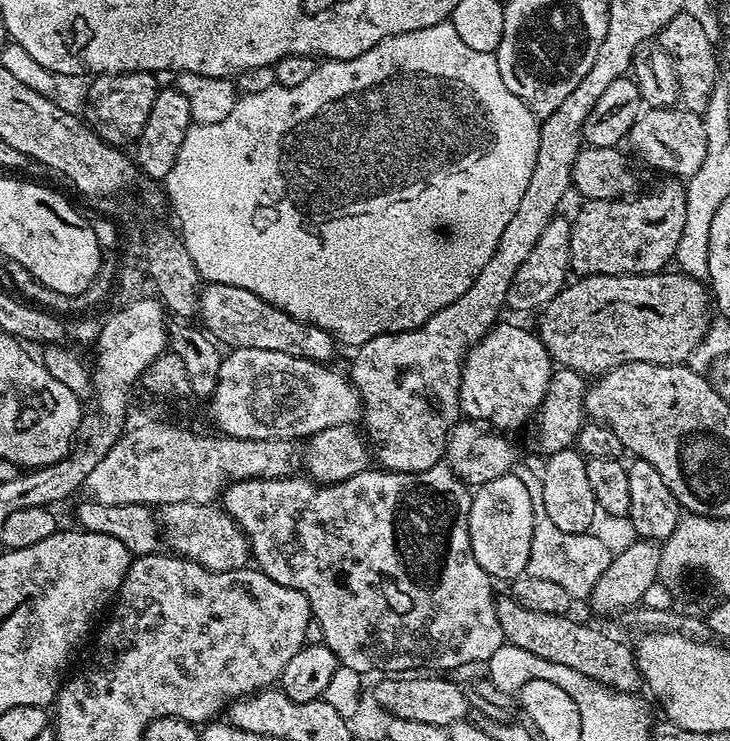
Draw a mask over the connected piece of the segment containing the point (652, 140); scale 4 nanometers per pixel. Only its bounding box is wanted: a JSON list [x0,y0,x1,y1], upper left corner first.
[626,106,707,178]

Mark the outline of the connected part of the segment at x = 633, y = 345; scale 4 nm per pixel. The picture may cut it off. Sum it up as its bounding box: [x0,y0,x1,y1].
[538,270,710,378]

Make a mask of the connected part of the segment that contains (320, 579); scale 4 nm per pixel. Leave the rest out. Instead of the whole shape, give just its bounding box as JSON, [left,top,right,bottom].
[222,462,505,674]

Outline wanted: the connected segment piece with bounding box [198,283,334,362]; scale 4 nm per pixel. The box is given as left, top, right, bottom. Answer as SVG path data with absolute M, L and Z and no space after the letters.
M205 283L200 290L198 320L204 331L228 350L278 350L278 354L290 354L317 362L331 361L334 347L332 335L318 326L305 324L304 321L286 314L283 309L258 298L258 294L242 290L242 286Z

